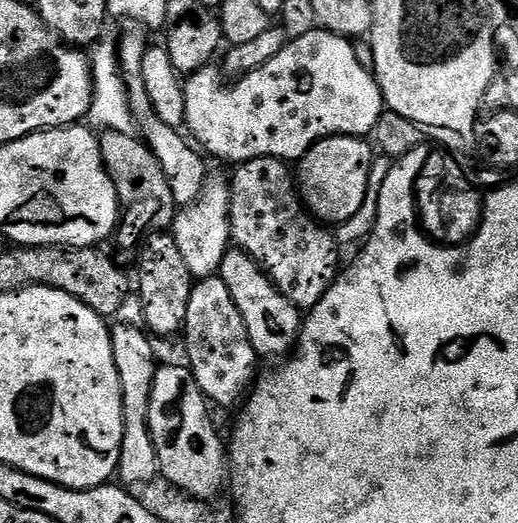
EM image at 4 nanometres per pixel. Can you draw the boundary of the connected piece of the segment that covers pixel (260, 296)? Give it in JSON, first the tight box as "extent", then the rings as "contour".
{"extent":[220,248,303,360],"contour":[[[237,248],[227,250],[222,261],[220,277],[224,280],[224,284],[228,284],[228,292],[232,292],[232,300],[236,300],[240,316],[244,316],[244,328],[248,328],[248,340],[255,354],[262,360],[285,359],[293,351],[298,336],[302,333],[303,311],[293,306],[274,287],[274,282],[263,273],[261,266],[242,250]]]}

